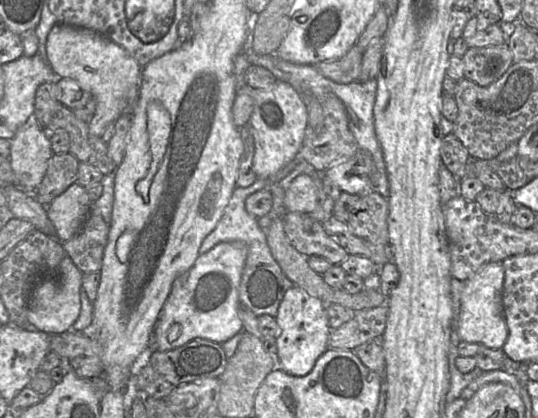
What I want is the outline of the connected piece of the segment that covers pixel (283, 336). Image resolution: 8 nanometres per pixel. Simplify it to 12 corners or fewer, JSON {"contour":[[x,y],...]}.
{"contour":[[293,285],[275,319],[277,365],[307,375],[329,348],[325,304]]}

